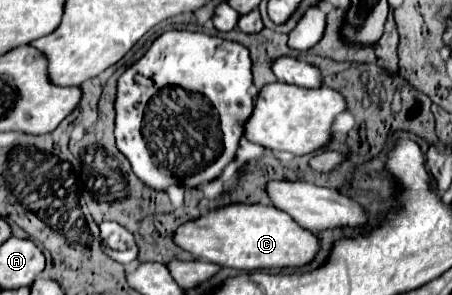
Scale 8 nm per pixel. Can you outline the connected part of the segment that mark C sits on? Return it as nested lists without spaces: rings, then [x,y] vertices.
[[[227,204],[181,224],[173,236],[175,244],[197,260],[215,262],[235,270],[297,268],[313,260],[319,242],[317,236],[301,228],[289,214],[265,204]]]

